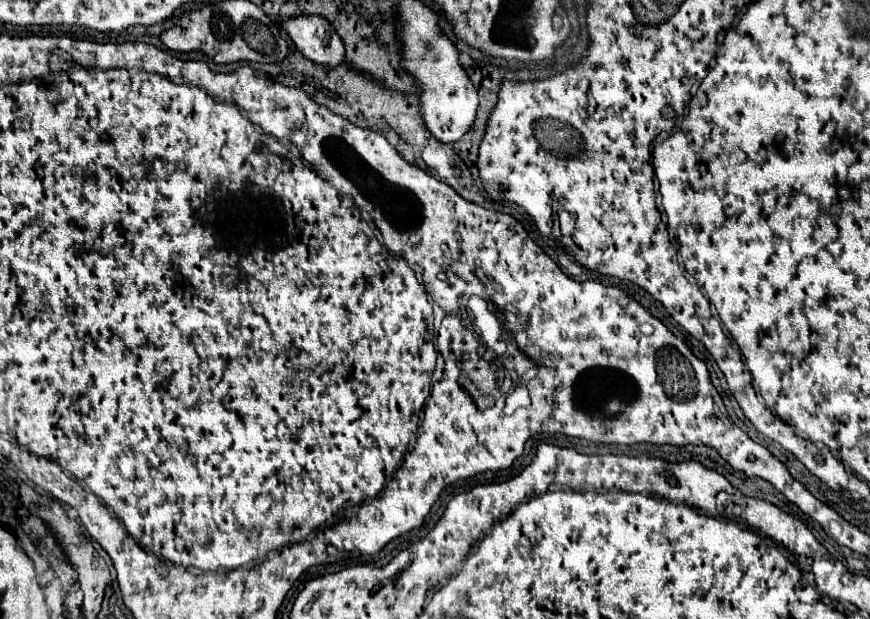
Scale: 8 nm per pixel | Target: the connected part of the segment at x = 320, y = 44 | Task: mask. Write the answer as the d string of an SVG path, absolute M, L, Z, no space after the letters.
M298 15L276 25L288 33L298 51L320 65L340 65L344 61L344 45L324 17L318 15Z

